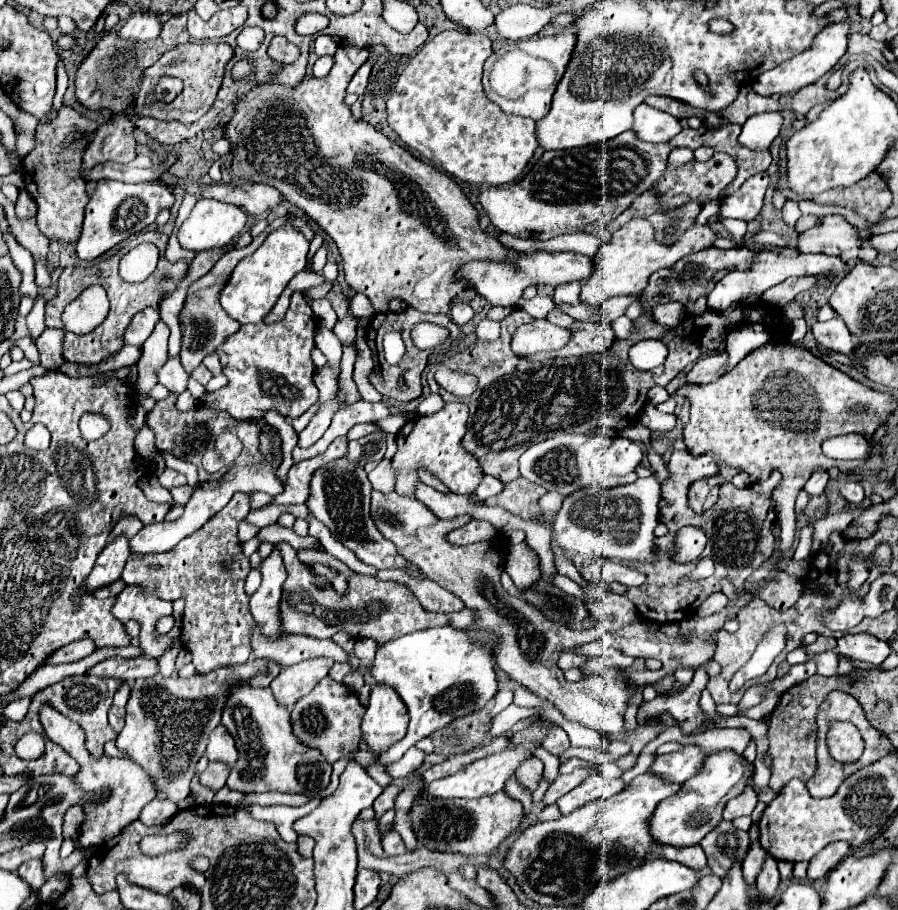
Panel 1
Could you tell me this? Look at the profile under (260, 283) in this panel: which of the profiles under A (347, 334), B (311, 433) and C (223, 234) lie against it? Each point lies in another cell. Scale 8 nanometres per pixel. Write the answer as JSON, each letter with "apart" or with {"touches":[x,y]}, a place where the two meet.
{"A":"apart","B":"apart","C":"apart"}

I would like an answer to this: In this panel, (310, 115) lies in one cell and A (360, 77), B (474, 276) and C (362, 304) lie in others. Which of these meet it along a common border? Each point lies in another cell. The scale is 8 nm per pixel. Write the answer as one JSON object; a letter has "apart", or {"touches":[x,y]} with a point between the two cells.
{"A":{"touches":[354,74]},"B":{"touches":[477,259]},"C":{"touches":[368,299]}}

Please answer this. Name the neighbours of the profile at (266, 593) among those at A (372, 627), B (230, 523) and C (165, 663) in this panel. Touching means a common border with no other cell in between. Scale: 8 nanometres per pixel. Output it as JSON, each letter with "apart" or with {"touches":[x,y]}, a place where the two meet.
{"A":{"touches":[285,570]},"B":{"touches":[250,611]},"C":"apart"}

